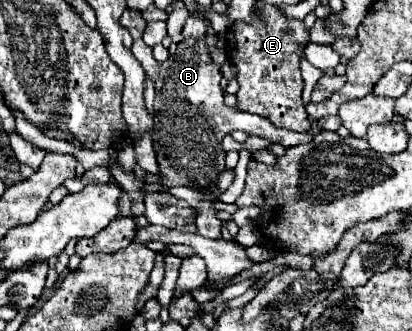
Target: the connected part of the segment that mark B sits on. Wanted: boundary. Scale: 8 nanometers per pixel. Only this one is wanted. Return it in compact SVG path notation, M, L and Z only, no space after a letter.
M142 40L134 42L132 52L156 86L156 102L154 102L156 114L154 114L152 140L154 140L154 150L156 150L156 160L158 160L158 170L160 170L158 182L164 186L186 186L186 188L192 188L198 192L218 190L218 186L216 186L218 176L226 170L226 166L224 166L226 152L222 150L222 138L234 130L244 130L244 132L250 130L252 132L252 126L246 120L266 120L266 118L248 114L248 112L242 112L242 110L236 110L236 108L230 108L224 104L224 92L220 86L222 72L216 64L212 64L204 40L180 42L176 54L170 56L166 62L154 60L152 48L146 46Z

